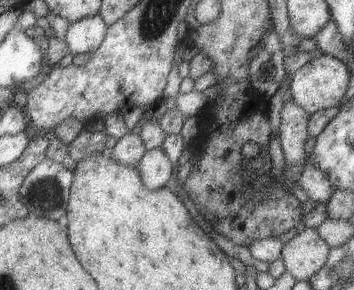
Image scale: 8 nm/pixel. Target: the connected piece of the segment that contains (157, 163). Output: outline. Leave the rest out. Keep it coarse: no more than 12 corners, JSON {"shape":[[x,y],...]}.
{"shape":[[163,148],[146,150],[138,164],[147,188],[165,187],[173,164]]}

